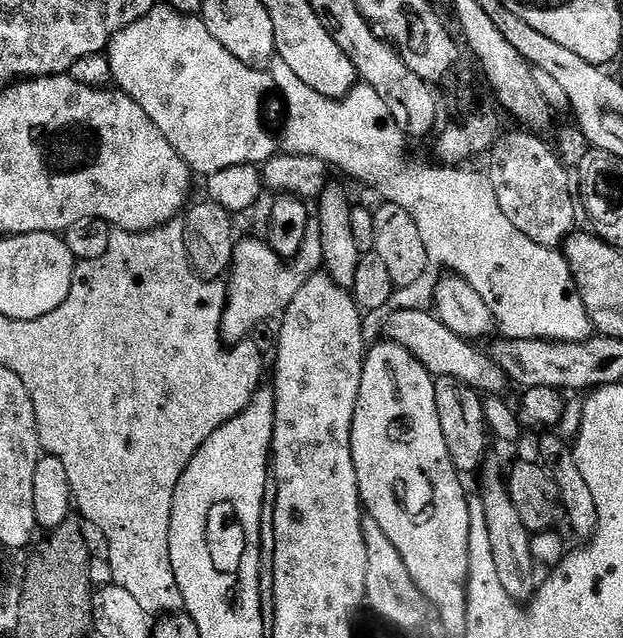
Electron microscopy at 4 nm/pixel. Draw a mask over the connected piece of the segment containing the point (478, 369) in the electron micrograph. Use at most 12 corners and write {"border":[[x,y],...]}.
{"border":[[395,309],[384,336],[434,378],[501,395],[511,382],[488,352],[429,309]]}

